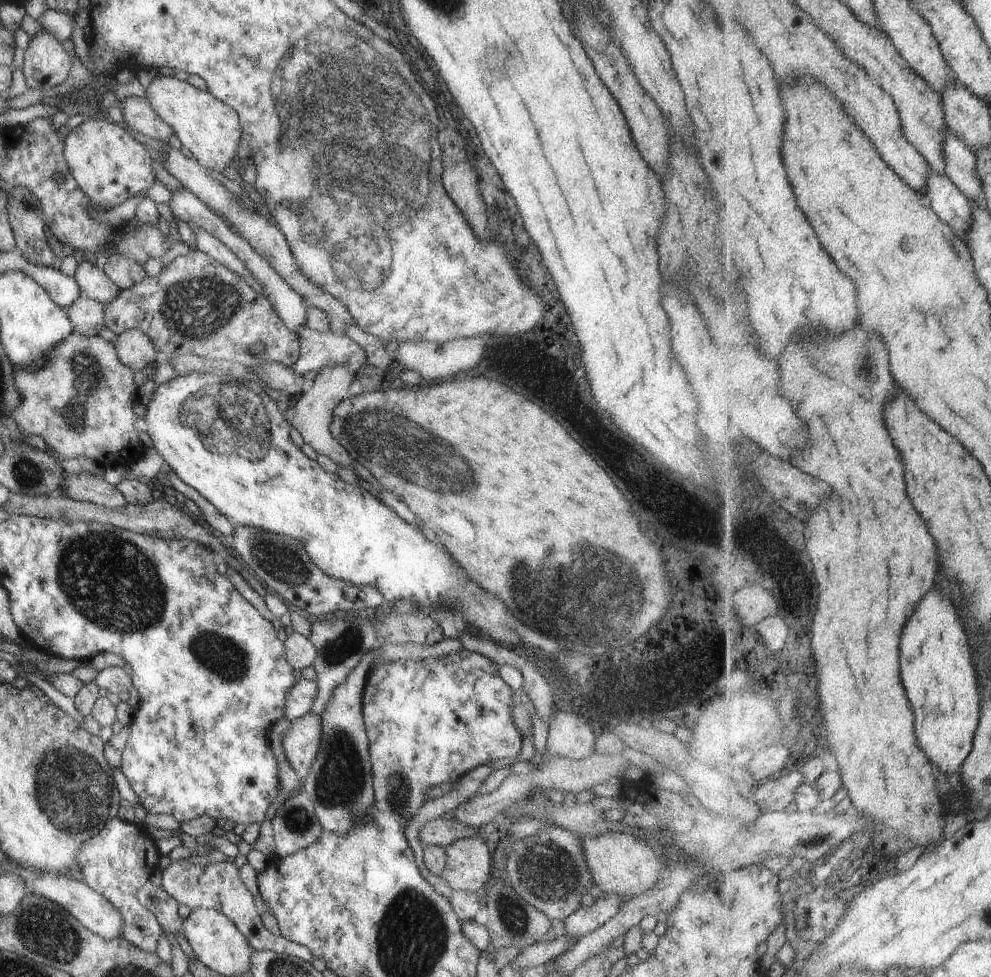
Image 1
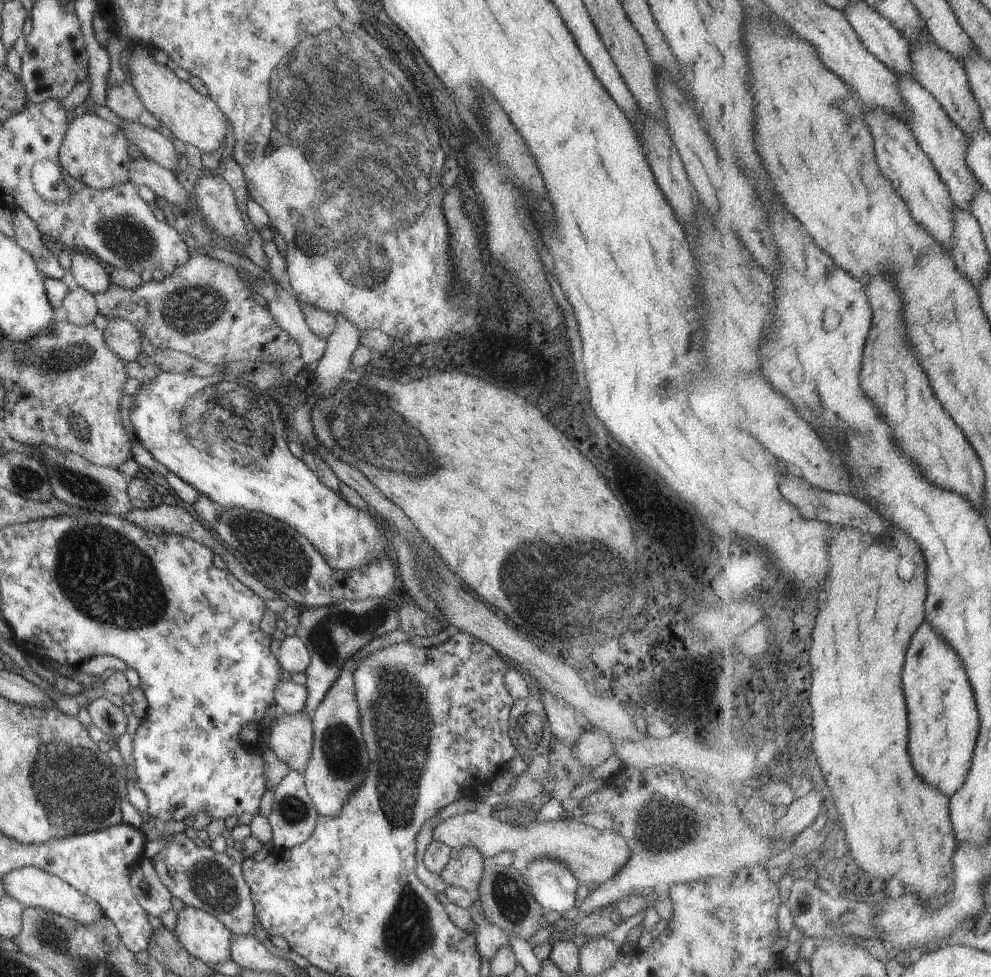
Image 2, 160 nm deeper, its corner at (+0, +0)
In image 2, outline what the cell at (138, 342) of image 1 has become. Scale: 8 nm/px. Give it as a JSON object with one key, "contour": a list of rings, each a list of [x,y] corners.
{"contour":[[[112,319],[111,322],[107,322],[102,334],[107,348],[124,362],[132,362],[141,352],[140,333],[125,320]]]}

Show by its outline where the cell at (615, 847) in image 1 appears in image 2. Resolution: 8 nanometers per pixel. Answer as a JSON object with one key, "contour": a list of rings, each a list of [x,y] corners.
{"contour":[[[475,811],[463,812],[448,817],[435,824],[431,838],[441,842],[450,849],[459,846],[470,846],[477,849],[485,861],[489,861],[499,852],[512,853],[514,868],[522,871],[531,861],[549,859],[558,861],[566,869],[570,869],[579,885],[589,882],[601,884],[607,877],[613,876],[629,858],[629,849],[625,839],[611,829],[593,828],[575,818],[561,818],[552,821],[535,821],[526,826],[515,827],[501,822],[493,814],[483,817]]]}

